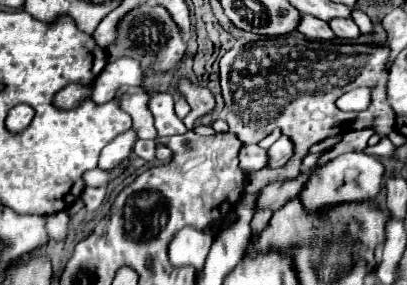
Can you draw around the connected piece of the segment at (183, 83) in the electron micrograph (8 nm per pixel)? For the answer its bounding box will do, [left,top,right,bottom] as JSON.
[176,80,216,130]

